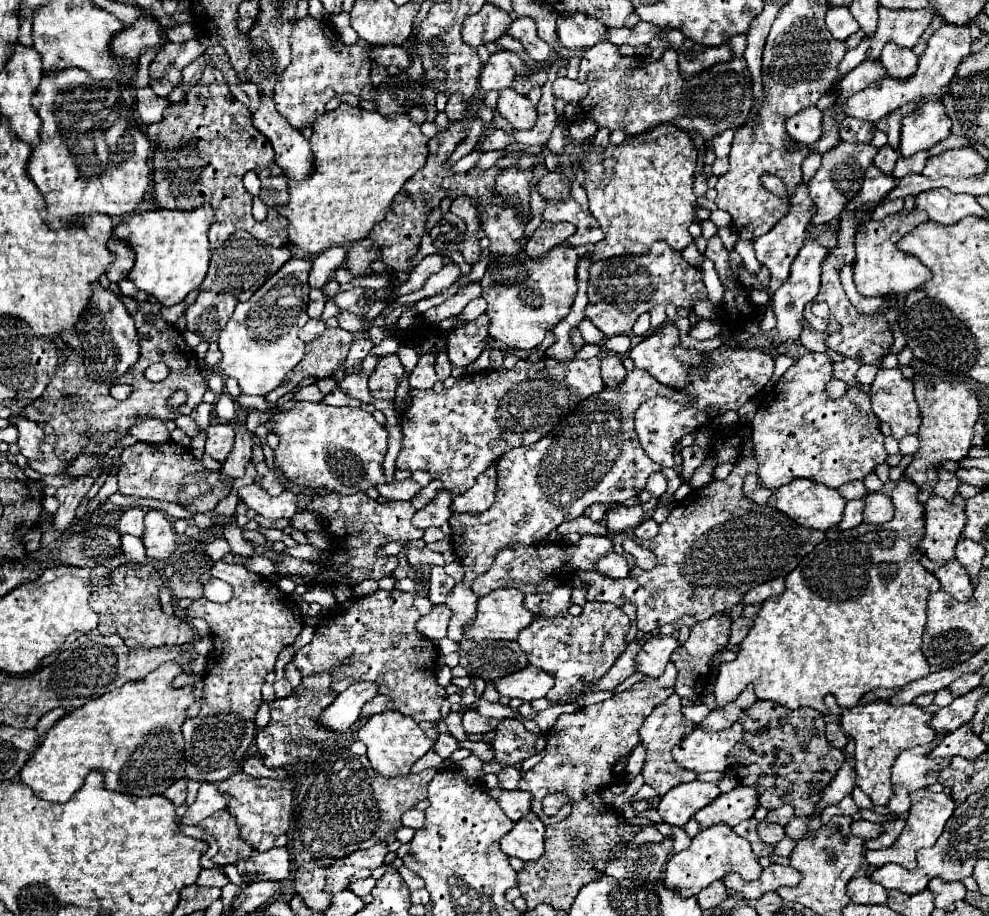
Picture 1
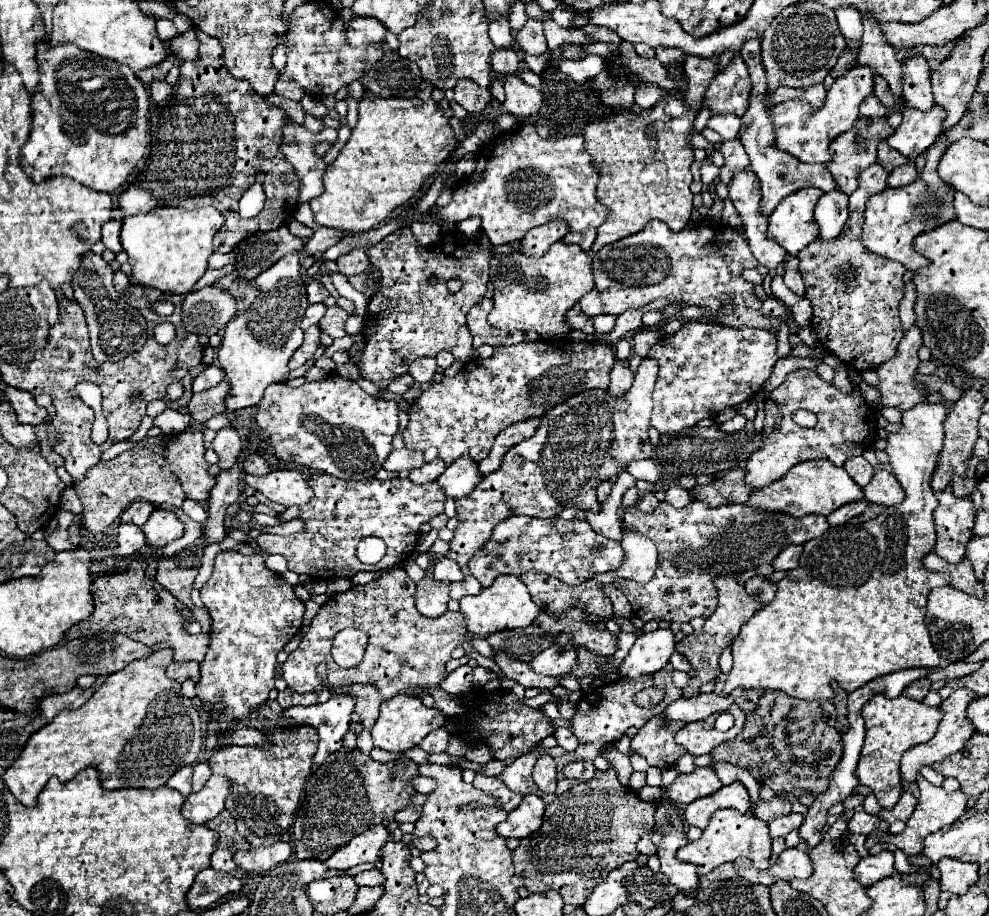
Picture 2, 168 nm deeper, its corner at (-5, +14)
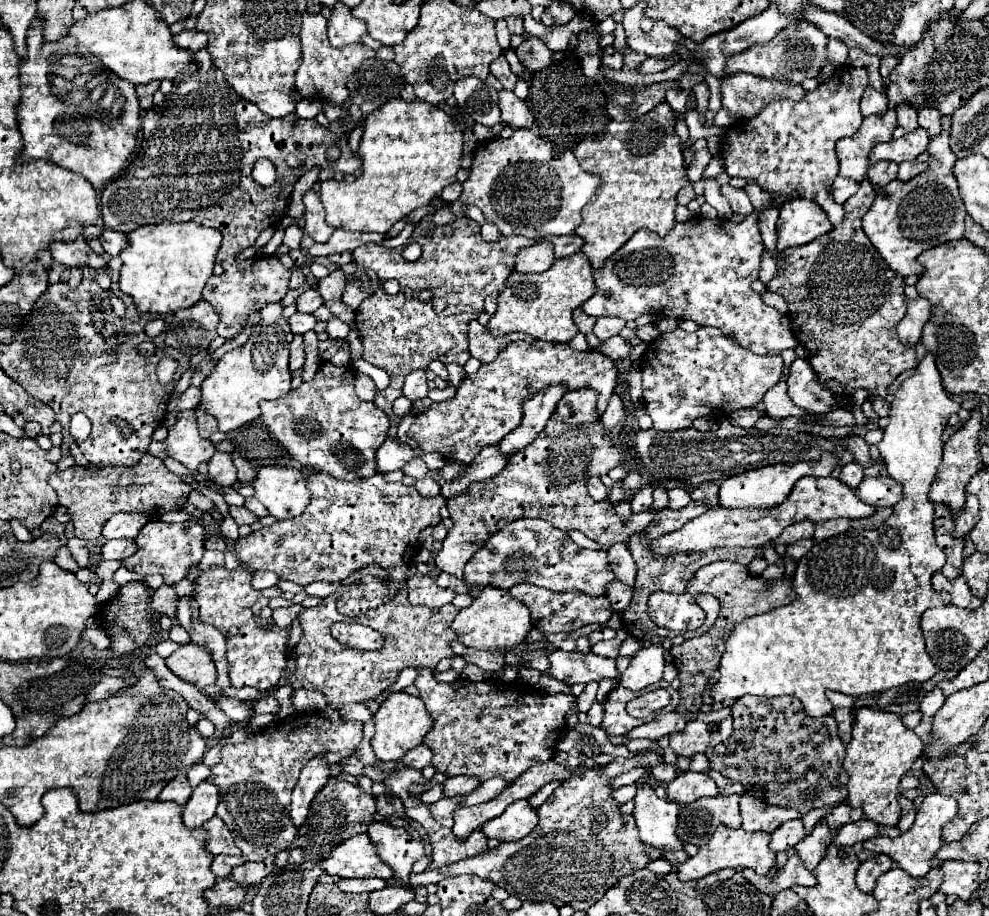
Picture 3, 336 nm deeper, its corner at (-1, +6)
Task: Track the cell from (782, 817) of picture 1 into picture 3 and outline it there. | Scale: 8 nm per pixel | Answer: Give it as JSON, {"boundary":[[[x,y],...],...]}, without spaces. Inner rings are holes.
{"boundary":[[[743,794],[741,796],[741,816],[743,816],[743,826],[741,826],[743,830],[773,832],[783,822],[787,822],[791,818],[801,818],[801,812],[791,810],[791,808],[771,806],[759,798]]]}

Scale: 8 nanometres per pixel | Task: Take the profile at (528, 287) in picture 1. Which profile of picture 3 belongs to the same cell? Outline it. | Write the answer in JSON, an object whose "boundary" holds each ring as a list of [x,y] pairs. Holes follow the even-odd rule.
{"boundary":[[[583,252],[571,254],[567,258],[557,258],[553,266],[543,274],[519,274],[513,272],[507,278],[505,290],[499,294],[497,312],[489,320],[489,332],[495,336],[509,332],[525,332],[537,340],[547,342],[569,342],[579,332],[571,314],[581,306],[593,292],[593,268]]]}

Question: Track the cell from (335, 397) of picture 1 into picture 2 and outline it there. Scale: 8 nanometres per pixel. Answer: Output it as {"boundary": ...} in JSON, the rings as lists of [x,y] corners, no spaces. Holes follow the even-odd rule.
{"boundary":[[[339,364],[337,366],[337,374],[339,376],[345,376],[347,380],[353,380],[353,382],[357,382],[359,378],[361,378],[361,374],[359,374],[359,370],[357,370],[357,366],[355,364]]]}

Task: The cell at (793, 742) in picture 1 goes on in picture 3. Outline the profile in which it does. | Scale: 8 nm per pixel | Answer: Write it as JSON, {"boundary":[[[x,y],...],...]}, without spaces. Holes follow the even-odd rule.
{"boundary":[[[743,696],[733,708],[733,724],[735,732],[715,748],[709,748],[705,754],[709,758],[709,766],[721,772],[727,780],[739,782],[745,788],[745,794],[759,798],[767,804],[793,808],[801,814],[807,814],[815,808],[833,806],[847,800],[847,772],[843,770],[845,746],[837,734],[837,724],[833,716],[811,718],[803,712],[801,702],[795,696],[779,696],[779,698],[759,698],[759,696]]]}

